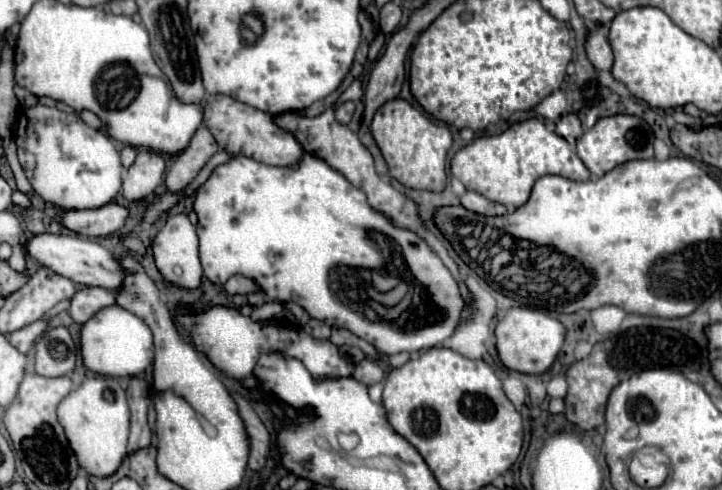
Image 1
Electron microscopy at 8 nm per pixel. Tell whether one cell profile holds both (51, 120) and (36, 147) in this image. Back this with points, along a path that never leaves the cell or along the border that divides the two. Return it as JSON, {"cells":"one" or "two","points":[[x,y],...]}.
{"cells":"one","points":[[51,132],[38,149]]}

